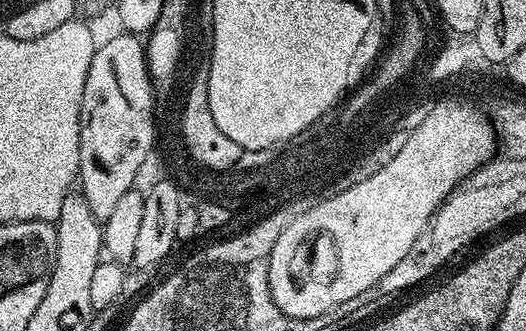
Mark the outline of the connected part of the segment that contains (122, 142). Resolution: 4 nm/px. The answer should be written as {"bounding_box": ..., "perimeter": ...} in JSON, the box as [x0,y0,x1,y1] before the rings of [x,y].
{"bounding_box":[78,33,156,223],"perimeter":[[[130,33],[112,37],[97,46],[87,70],[80,106],[78,187],[91,213],[101,223],[115,210],[116,202],[135,186],[136,175],[156,145],[154,96],[143,42]]]}

